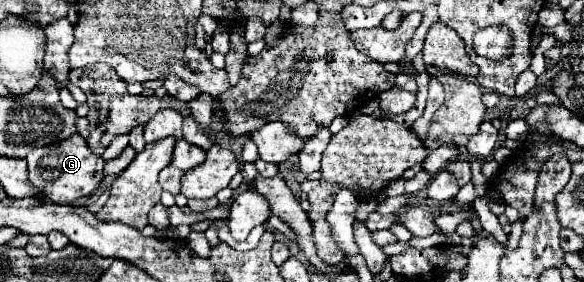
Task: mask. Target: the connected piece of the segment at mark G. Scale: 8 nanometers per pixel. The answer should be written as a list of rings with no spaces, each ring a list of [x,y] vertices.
[[[76,134],[68,140],[62,142],[54,142],[48,146],[40,146],[34,148],[28,156],[28,172],[30,172],[30,182],[52,202],[60,202],[60,204],[72,204],[78,198],[90,196],[98,184],[102,182],[102,168],[104,168],[104,160],[98,154],[92,154],[92,150],[88,150],[88,144]]]

